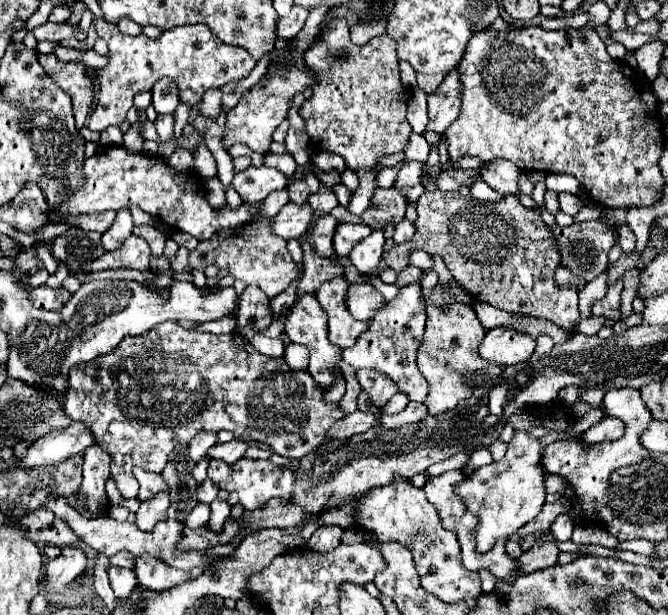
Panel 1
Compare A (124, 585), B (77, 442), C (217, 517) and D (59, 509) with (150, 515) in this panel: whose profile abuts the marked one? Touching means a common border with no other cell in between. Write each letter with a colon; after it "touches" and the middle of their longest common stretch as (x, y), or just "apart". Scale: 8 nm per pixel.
A: apart
B: apart
C: apart
D: touches (149, 530)

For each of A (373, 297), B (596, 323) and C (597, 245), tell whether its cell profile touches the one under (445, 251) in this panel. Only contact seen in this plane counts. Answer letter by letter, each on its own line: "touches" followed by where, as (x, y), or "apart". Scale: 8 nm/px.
A: apart
B: touches (575, 323)
C: touches (556, 244)

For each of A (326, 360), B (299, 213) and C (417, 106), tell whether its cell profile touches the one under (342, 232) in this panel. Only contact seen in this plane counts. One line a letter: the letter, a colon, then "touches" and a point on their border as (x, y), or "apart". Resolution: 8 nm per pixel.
A: apart
B: apart
C: apart

